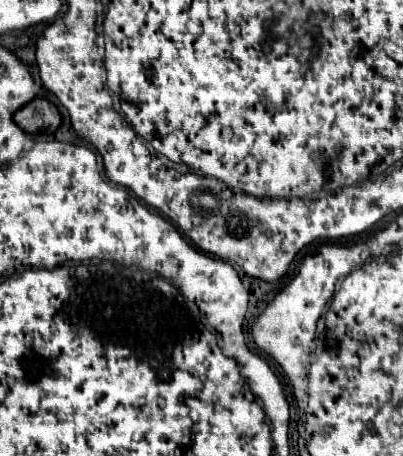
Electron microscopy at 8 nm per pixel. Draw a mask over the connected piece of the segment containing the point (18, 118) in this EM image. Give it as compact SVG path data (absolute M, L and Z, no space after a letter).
M34 98L14 114L14 122L28 134L50 134L60 126L60 112L48 100Z

